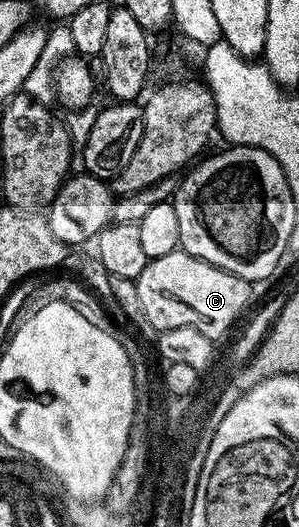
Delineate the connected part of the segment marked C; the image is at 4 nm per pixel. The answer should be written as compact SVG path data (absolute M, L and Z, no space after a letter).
M181 251L147 260L136 280L140 307L144 307L144 315L157 331L196 327L212 339L219 339L233 327L234 320L245 311L252 289L251 282L243 277Z

